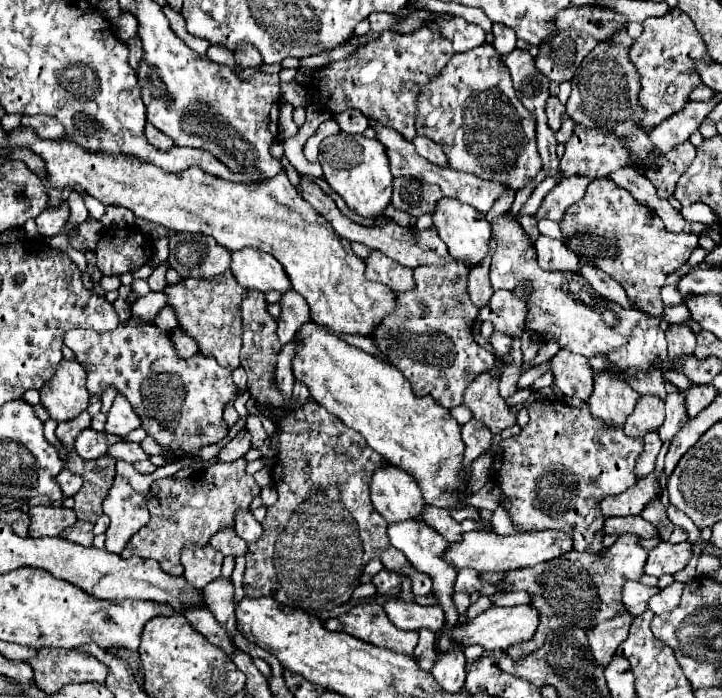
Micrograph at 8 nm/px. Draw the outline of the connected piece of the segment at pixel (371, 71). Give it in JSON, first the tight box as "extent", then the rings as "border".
{"extent":[311,27,453,141],"border":[[[427,27],[409,35],[381,33],[381,39],[359,45],[347,59],[313,69],[311,85],[319,103],[331,115],[339,115],[355,107],[367,115],[367,119],[391,127],[411,141],[417,133],[415,117],[421,89],[439,77],[453,53],[451,43]]]}

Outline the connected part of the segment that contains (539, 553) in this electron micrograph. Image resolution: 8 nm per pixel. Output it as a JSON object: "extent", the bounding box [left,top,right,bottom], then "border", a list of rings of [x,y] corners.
{"extent":[443,529,573,573],"border":[[[473,529],[461,535],[461,541],[451,543],[445,553],[443,559],[457,569],[469,567],[475,569],[479,573],[485,571],[509,571],[509,569],[517,569],[517,567],[531,567],[537,565],[541,561],[551,561],[559,555],[563,555],[565,551],[569,551],[573,547],[573,541],[569,539],[569,535],[561,533],[561,531],[531,531],[531,533],[521,533],[521,535],[497,535],[493,531],[487,529]]]}

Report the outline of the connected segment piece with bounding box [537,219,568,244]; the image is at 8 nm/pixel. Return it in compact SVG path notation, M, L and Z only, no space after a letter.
M541 219L538 220L537 227L542 235L549 236L553 239L559 239L567 244L568 240L561 234L561 230L557 223L547 219Z

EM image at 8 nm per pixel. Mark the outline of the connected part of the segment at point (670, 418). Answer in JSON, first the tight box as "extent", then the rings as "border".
{"extent":[659,393,687,443],"border":[[[673,393],[673,395],[667,395],[665,401],[667,401],[667,405],[665,405],[667,417],[665,417],[665,423],[659,429],[659,437],[661,437],[663,443],[671,441],[681,431],[681,427],[687,423],[685,399],[679,393]]]}

